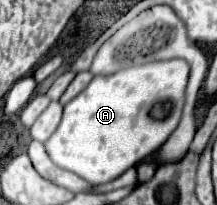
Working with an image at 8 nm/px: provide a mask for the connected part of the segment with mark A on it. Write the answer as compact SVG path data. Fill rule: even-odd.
M183 59L153 61L121 69L109 77L93 77L91 83L65 105L63 121L45 143L49 157L61 169L73 171L91 185L101 185L123 175L131 165L153 155L179 125L189 65ZM157 103L169 103L169 115L157 121L151 111Z

